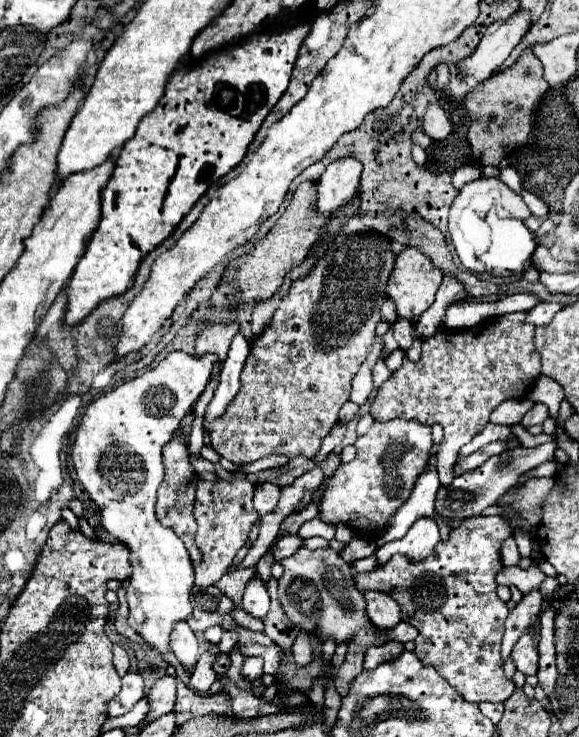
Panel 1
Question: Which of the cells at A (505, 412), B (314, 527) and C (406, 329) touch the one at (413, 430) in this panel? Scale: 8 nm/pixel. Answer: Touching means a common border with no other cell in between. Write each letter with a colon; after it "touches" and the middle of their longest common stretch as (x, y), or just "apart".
A: apart
B: touches (325, 521)
C: apart

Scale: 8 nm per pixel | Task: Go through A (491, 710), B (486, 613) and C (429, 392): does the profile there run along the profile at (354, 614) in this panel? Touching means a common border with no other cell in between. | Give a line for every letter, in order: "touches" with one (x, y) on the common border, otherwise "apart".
A: apart
B: touches (357, 587)
C: apart

